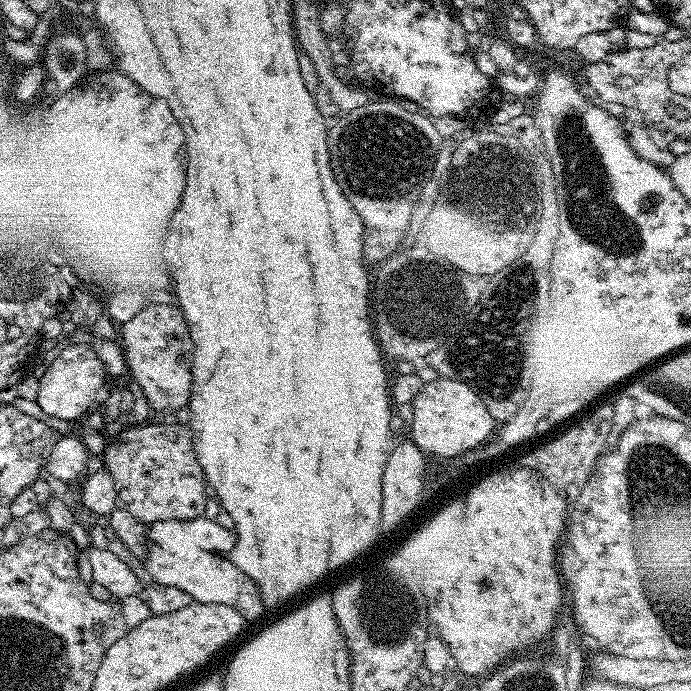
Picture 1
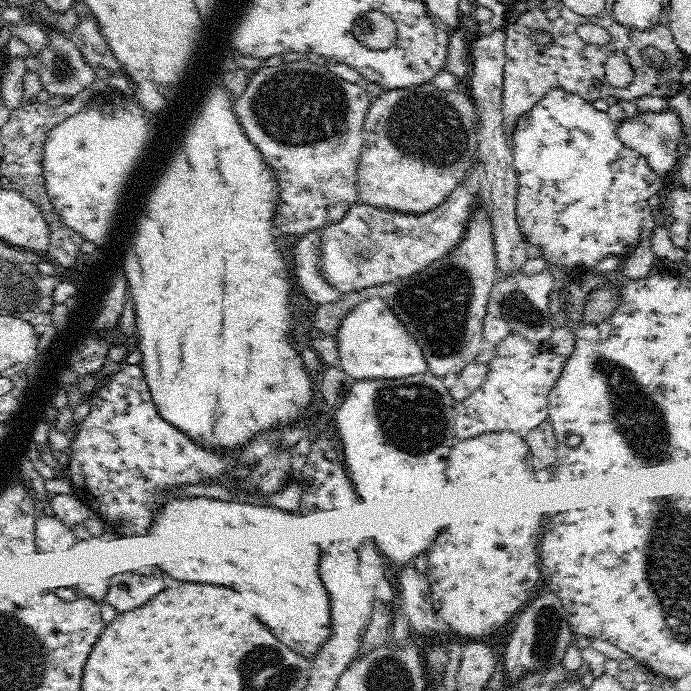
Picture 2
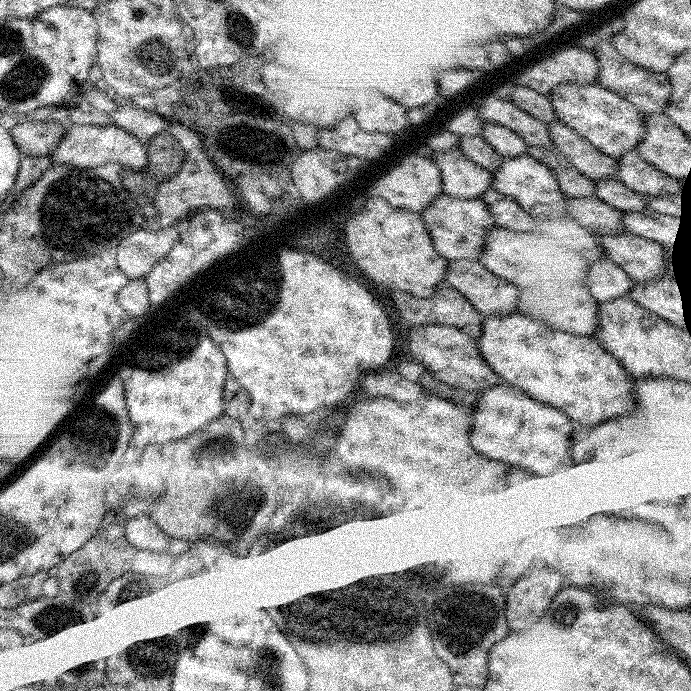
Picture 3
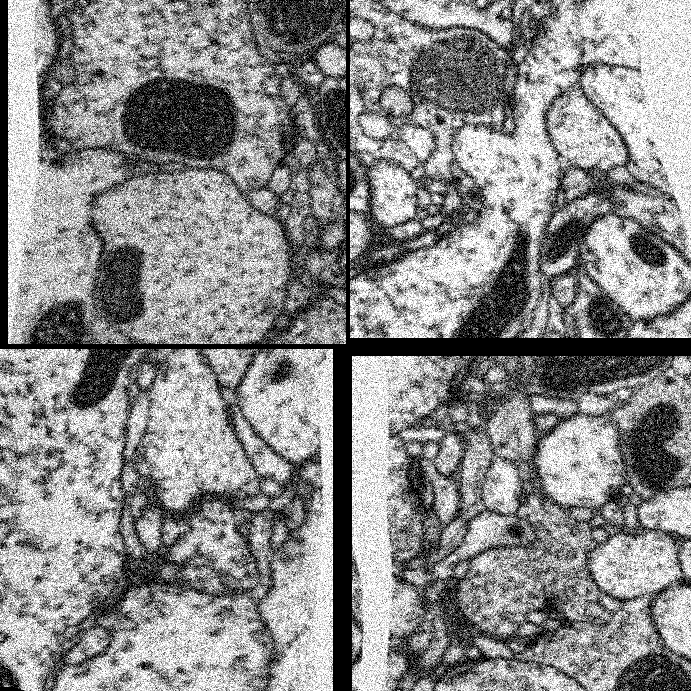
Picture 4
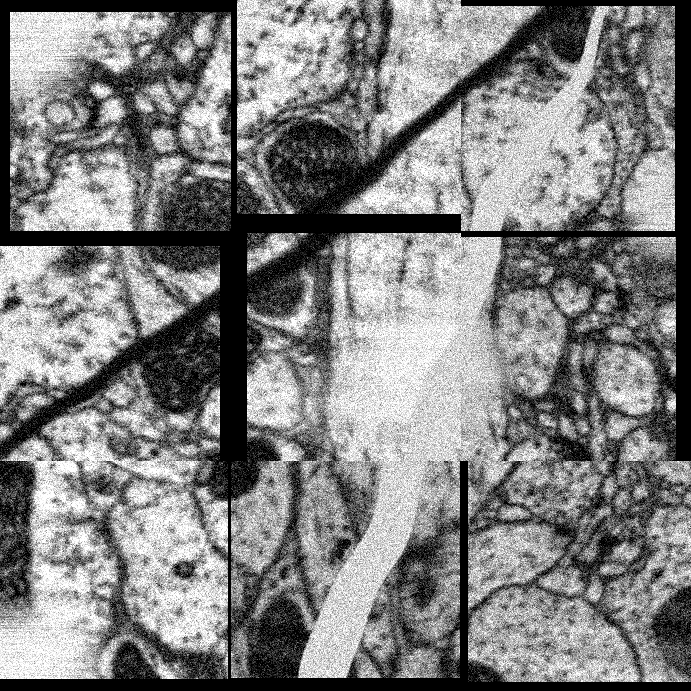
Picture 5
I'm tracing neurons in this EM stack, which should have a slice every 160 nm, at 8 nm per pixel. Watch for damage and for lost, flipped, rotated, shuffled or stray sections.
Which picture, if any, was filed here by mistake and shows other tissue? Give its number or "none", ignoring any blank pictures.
3

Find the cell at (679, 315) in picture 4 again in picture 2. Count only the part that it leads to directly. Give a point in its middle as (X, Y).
(396, 432)

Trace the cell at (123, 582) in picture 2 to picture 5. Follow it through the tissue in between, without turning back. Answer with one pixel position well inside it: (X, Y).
(568, 581)

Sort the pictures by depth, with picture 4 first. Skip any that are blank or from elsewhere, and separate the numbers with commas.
4, 2, 5, 1

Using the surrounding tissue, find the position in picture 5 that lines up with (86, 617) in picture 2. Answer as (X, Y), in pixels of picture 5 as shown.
(614, 603)

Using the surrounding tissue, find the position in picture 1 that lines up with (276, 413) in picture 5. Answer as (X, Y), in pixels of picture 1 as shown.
(428, 431)

